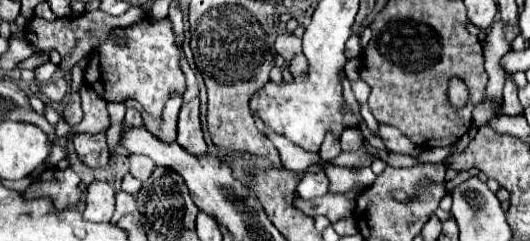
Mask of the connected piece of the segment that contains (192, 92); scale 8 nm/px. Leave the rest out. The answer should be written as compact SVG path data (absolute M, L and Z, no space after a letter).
M181 59L181 67L183 67L183 73L187 77L187 91L183 95L183 105L189 103L189 99L195 99L199 95L199 87L197 87L197 81L195 81L195 73L191 71L191 67L187 65L185 59Z

